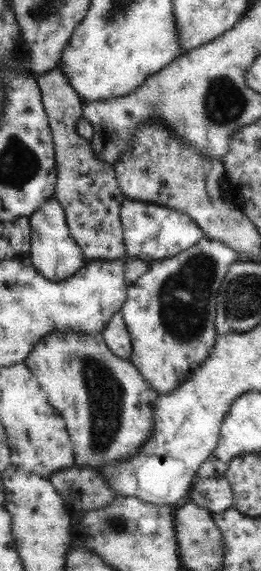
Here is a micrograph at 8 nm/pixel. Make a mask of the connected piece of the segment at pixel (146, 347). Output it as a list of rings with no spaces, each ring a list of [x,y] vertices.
[[[205,236],[176,256],[150,261],[125,255],[122,260],[127,297],[120,311],[130,333],[133,348],[129,362],[156,392],[160,395],[168,394],[188,380],[192,371],[202,365],[212,352],[218,333],[215,329],[218,291],[230,265],[237,260],[236,255],[234,250],[222,241]]]

